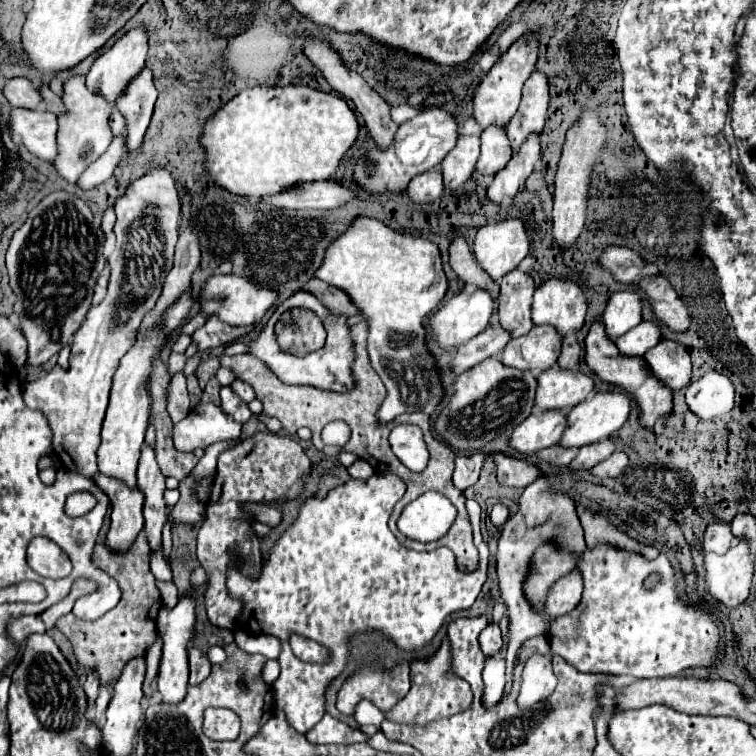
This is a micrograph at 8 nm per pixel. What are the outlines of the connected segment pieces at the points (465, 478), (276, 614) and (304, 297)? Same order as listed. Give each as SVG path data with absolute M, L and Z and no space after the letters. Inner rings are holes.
M471 453L471 455L457 455L455 459L455 473L453 483L457 489L465 491L467 487L475 485L479 481L479 469L483 465L485 455L483 453Z
M385 473L385 475L373 475L367 481L349 479L349 483L331 489L325 497L317 497L317 495L307 497L297 511L297 519L291 523L289 529L285 529L285 533L275 541L275 545L263 557L261 575L257 579L245 577L235 567L227 569L229 595L243 603L243 609L239 613L241 621L237 623L237 627L241 629L241 623L255 625L257 633L271 635L281 641L281 655L277 657L277 663L281 665L281 675L275 679L271 687L275 693L277 709L285 713L289 725L299 733L307 733L313 725L319 723L319 719L323 719L325 691L331 685L331 681L343 673L349 661L351 637L363 635L367 631L377 631L399 649L419 651L431 643L431 639L437 635L437 631L447 621L447 617L451 617L451 613L465 611L475 603L485 583L489 551L479 531L479 515L481 515L479 503L475 499L467 499L467 511L473 527L473 541L475 547L479 549L479 567L475 571L465 573L457 567L455 555L447 547L439 547L429 553L419 553L403 547L395 539L395 535L387 527L387 521L391 517L395 503L403 497L403 493L405 493L403 481L391 473ZM289 633L299 633L303 637L315 639L317 643L325 645L333 653L331 665L299 661L289 649L289 641L287 641Z
M297 291L295 295L291 295L287 301L283 301L281 305L277 305L273 315L269 321L263 325L261 333L257 335L257 339L253 339L247 345L247 353L261 359L271 371L275 371L275 375L279 379L283 379L283 383L297 383L297 385L317 385L321 389L329 389L329 391L347 391L353 387L353 377L351 377L351 361L353 361L353 343L349 339L347 333L347 325L345 325L347 317L337 317L325 311L325 307L311 295L305 291ZM307 305L309 309L319 309L319 317L323 317L323 325L327 329L327 341L323 345L323 349L319 349L319 353L309 353L307 357L291 357L287 353L283 353L279 349L277 338L275 335L275 324L279 317L291 308L302 307Z

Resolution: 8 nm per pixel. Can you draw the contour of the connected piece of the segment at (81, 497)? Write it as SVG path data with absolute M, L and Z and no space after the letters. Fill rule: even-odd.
M77 491L67 497L65 513L71 515L71 517L79 517L79 515L91 511L95 505L97 505L97 499L95 499L93 493L89 493L89 491Z

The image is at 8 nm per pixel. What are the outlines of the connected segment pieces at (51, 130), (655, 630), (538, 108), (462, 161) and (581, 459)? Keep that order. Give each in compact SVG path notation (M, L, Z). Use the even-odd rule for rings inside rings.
M13 107L9 117L13 133L23 139L23 145L29 153L47 161L55 159L57 117L53 113Z
M541 545L533 555L531 573L525 581L527 599L535 607L541 607L545 593L551 587L551 583L575 567L581 569L583 579L585 579L583 599L569 615L557 617L551 623L549 641L551 641L551 651L555 655L561 655L577 671L633 676L639 679L679 677L685 667L709 665L715 659L717 645L719 645L719 629L717 629L716 617L697 604L687 603L685 599L677 597L675 581L673 581L673 567L665 555L659 555L655 561L645 561L639 555L629 555L629 553L617 551L609 545L601 545L593 551L587 549L585 555L579 561L575 561L575 557L567 555L563 549L559 549L555 545ZM653 573L659 577L659 583L653 589L645 589L643 583L645 583L647 575L653 575Z
M533 71L523 85L521 105L515 117L507 125L507 137L511 141L513 153L517 153L517 149L529 135L543 131L547 119L547 107L549 107L547 77L539 71Z
M461 135L457 139L457 145L447 153L447 157L439 165L443 173L443 185L447 189L461 187L471 177L477 157L479 157L479 137Z
M605 439L601 443L585 445L583 449L579 449L577 457L571 461L569 469L571 471L589 471L593 465L601 463L603 459L607 459L613 451L615 451L615 445L609 439Z

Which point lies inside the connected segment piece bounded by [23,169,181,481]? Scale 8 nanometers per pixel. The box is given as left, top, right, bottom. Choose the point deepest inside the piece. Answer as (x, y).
(74, 400)

